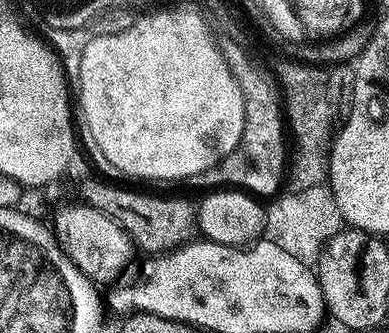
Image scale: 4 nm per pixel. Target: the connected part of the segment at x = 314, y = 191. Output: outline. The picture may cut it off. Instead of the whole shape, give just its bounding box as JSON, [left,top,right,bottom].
[264,184,343,262]

